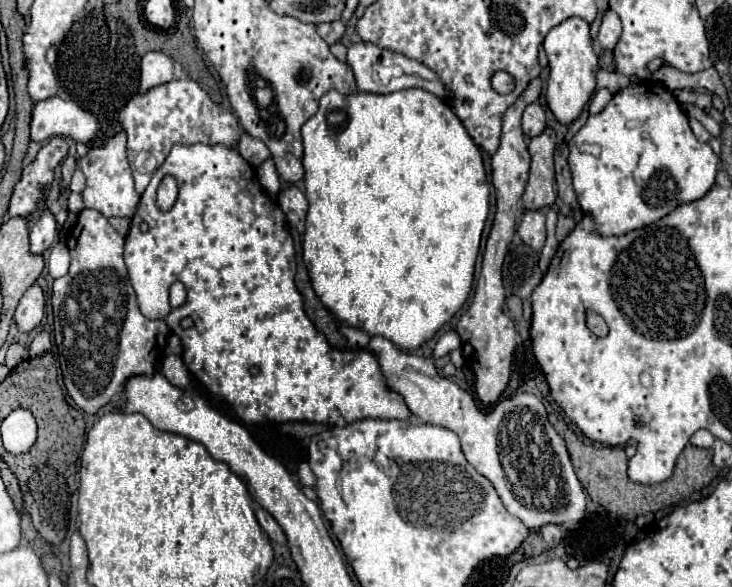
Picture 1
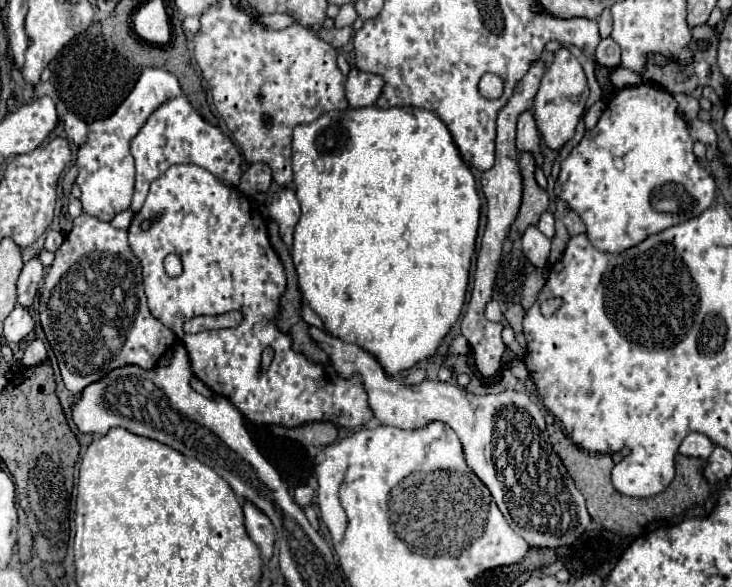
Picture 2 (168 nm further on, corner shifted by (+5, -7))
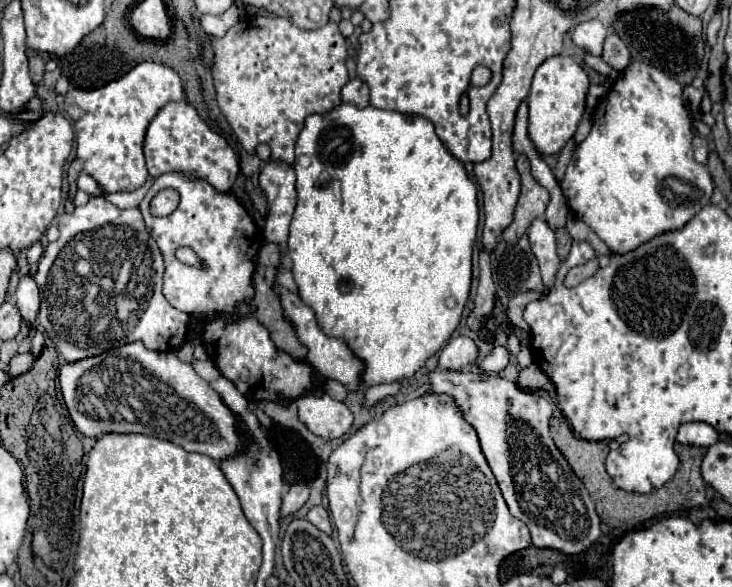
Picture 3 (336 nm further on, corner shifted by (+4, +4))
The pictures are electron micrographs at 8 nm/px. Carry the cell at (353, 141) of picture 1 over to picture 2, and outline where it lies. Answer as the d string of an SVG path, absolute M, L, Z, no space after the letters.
M349 107L345 111L329 111L321 115L317 121L309 125L297 125L293 131L293 175L295 175L295 193L301 203L301 219L295 225L295 239L291 257L299 277L299 289L309 307L321 317L327 331L343 339L345 343L355 343L375 355L383 369L389 375L397 375L401 371L411 369L415 363L431 357L441 343L441 339L449 333L453 323L459 319L465 303L467 281L471 257L475 255L477 227L479 227L479 211L481 197L475 187L475 177L469 165L463 161L447 125L427 109L419 107Z

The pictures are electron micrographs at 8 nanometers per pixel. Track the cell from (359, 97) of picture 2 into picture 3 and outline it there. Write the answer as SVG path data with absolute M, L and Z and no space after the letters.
M354 78L342 88L340 98L342 102L356 104L356 108L366 108L370 102L370 92L368 92L368 86L360 78Z

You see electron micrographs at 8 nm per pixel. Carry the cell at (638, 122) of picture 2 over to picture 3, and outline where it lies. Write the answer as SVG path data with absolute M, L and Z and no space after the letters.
M632 62L620 74L608 96L598 104L592 132L582 144L578 144L572 162L566 168L560 186L568 206L608 244L612 252L618 254L632 252L632 248L652 240L652 236L660 236L660 232L682 228L710 202L714 190L708 168L698 164L692 156L692 138L692 116L684 106L682 86L650 64Z

